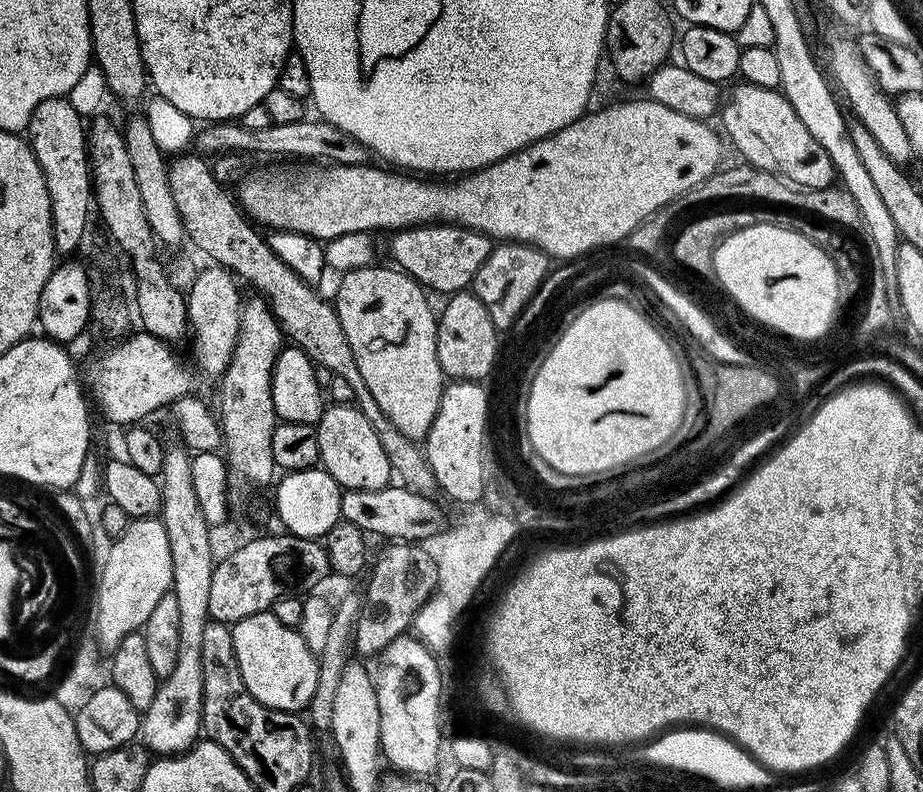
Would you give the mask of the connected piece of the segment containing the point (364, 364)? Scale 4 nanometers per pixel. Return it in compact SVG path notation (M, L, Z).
M392 266L376 267L353 268L339 277L340 289L336 292L334 307L353 350L354 362L358 364L375 401L380 400L380 392L416 392L416 388L420 388L420 400L428 396L428 400L432 400L432 412L437 415L440 396L446 387L446 377L440 371L438 352L435 349L437 313L420 312L420 304L416 300L422 299L426 292L408 273Z

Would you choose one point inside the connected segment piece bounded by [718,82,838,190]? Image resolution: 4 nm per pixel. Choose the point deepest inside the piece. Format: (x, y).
(763, 125)

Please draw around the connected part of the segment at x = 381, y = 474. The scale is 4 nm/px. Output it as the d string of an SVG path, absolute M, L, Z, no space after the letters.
M332 404L325 407L315 425L319 463L340 483L341 489L379 490L389 487L394 471L386 451L378 440L373 426L366 422L358 408L352 404Z

